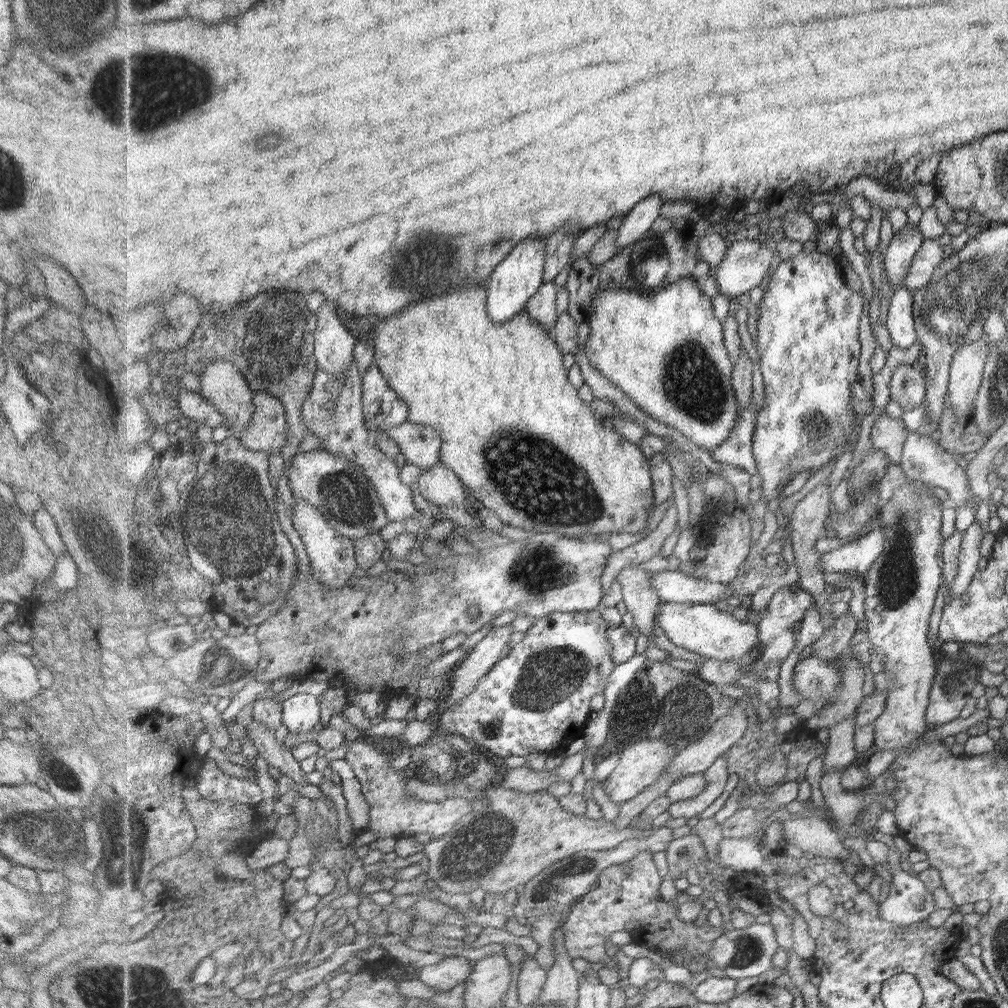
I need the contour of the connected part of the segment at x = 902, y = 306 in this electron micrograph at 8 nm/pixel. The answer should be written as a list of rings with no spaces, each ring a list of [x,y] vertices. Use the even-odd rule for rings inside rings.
[[[902,287],[890,298],[890,306],[886,325],[890,332],[892,343],[899,348],[908,349],[919,343],[914,318],[914,292]]]

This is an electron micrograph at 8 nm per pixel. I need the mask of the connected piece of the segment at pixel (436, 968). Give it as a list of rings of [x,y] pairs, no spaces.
[[[447,955],[434,965],[425,965],[418,969],[419,980],[429,987],[438,989],[437,993],[455,988],[459,982],[465,982],[472,973],[469,960],[465,957]]]

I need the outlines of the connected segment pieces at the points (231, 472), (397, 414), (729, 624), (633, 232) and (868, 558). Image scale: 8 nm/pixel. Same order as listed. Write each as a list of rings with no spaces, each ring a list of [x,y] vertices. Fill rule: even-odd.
[[[237,436],[226,438],[222,443],[216,443],[213,440],[207,441],[207,443],[198,441],[195,445],[197,444],[197,454],[200,456],[199,461],[203,464],[201,468],[205,468],[205,470],[199,472],[199,478],[197,478],[197,480],[195,479],[195,486],[190,492],[185,493],[181,500],[181,503],[187,506],[187,536],[191,536],[191,540],[187,542],[189,545],[189,556],[193,559],[193,564],[197,567],[198,571],[216,584],[215,594],[211,600],[211,604],[215,610],[223,611],[231,617],[233,623],[242,624],[244,627],[253,625],[259,626],[284,606],[290,588],[294,587],[296,576],[299,574],[297,569],[299,566],[297,552],[295,552],[293,544],[289,542],[289,536],[283,532],[281,522],[279,522],[279,514],[277,514],[277,508],[275,508],[275,494],[277,494],[277,489],[275,489],[275,485],[271,481],[271,476],[269,476],[269,455],[247,448]],[[269,580],[271,580],[273,584],[279,584],[279,594],[277,594],[277,598],[275,598],[275,600],[273,599],[271,602],[259,602],[258,585],[263,582],[269,582]]]
[[[374,364],[362,379],[362,401],[368,429],[372,432],[385,432],[409,421],[409,405],[391,388],[379,367]]]
[[[660,602],[658,622],[666,636],[675,644],[698,654],[699,657],[717,660],[742,660],[760,644],[759,625],[754,622],[741,621],[730,612],[719,610],[711,604]]]
[[[650,196],[642,200],[624,217],[616,238],[617,252],[646,238],[645,232],[649,232],[651,226],[655,224],[655,220],[661,216],[664,203],[665,200],[662,196]]]
[[[875,527],[862,539],[847,543],[821,556],[819,567],[823,572],[835,571],[843,573],[853,570],[863,573],[870,570],[885,550],[886,532],[881,527]]]

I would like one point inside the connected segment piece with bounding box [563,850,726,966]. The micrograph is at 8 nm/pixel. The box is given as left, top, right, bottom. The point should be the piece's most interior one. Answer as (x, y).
(627, 893)

